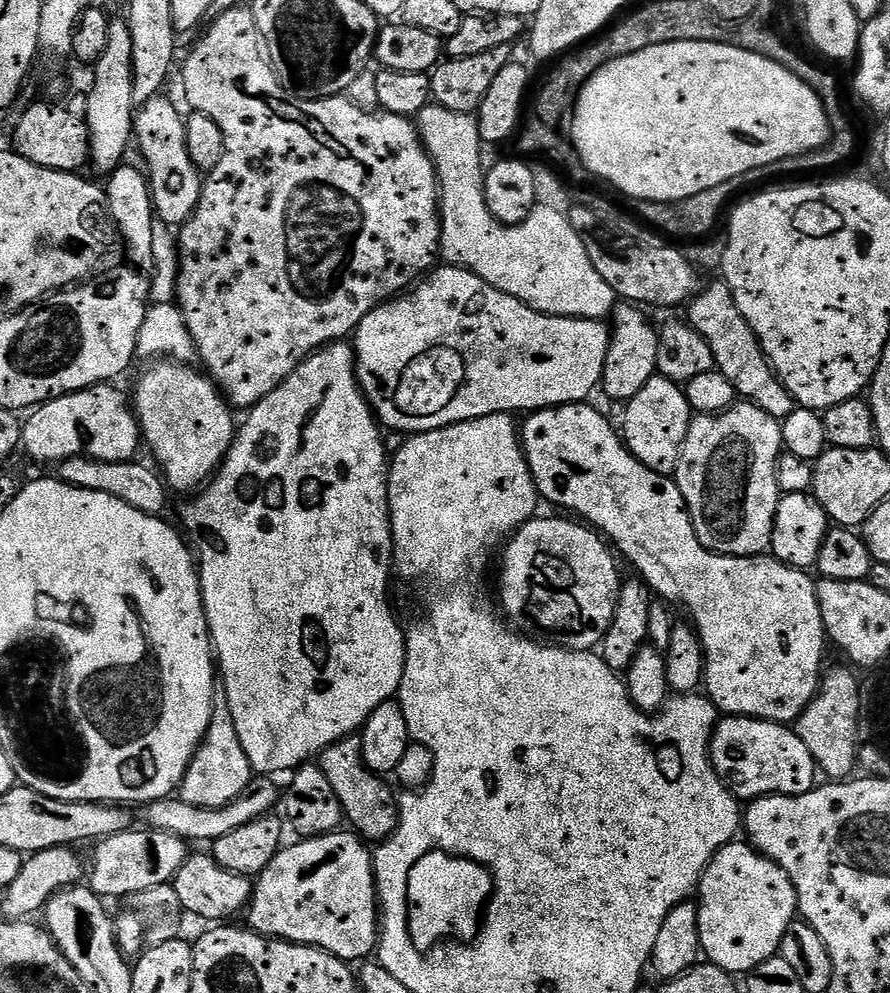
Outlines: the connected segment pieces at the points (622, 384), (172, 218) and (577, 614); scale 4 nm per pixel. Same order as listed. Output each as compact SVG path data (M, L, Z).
M627 302L617 303L610 317L610 335L608 338L608 353L604 363L604 373L600 379L602 392L612 400L627 402L657 375L658 342L660 333L657 325L648 321L649 313L643 307Z
M157 98L137 111L134 140L148 163L146 175L152 190L152 206L159 219L171 226L183 225L202 198L202 173L194 166L186 146L185 117L165 98Z
M540 519L527 520L503 545L499 607L502 612L504 607L503 615L513 625L522 623L528 616L534 627L561 636L565 648L576 652L595 649L604 641L614 618L616 595L622 583L622 575L616 569L617 557L591 527L575 519Z

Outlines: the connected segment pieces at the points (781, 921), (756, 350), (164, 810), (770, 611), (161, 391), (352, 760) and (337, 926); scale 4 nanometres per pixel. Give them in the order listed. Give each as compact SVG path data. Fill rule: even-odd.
M740 843L722 846L712 855L712 861L706 865L704 875L700 877L698 889L698 930L703 955L722 970L733 974L752 972L762 962L777 955L786 930L798 916L796 891L786 870L782 870L763 852L753 848L751 843Z
M717 282L703 289L695 300L687 305L687 323L692 325L698 334L710 342L710 350L714 350L716 368L726 378L730 378L730 386L734 386L737 397L743 398L747 403L756 404L762 410L783 421L798 407L795 398L790 394L783 381L776 376L772 364L765 356L750 322L742 318L742 310L738 310L738 302L734 302L734 294L727 284Z
M253 778L246 786L246 790L242 790L242 794L238 794L238 798L234 798L226 806L221 808L203 808L202 806L194 806L190 802L179 798L169 798L166 800L153 800L151 804L143 809L144 820L149 829L158 832L170 832L175 836L195 842L195 840L205 840L211 842L218 838L226 838L226 834L230 834L230 830L238 830L238 826L246 826L246 822L254 822L258 818L269 815L273 811L272 808L281 803L282 792L272 778Z
M591 403L557 404L554 408L539 409L527 417L522 424L522 443L524 456L528 460L528 468L532 471L532 477L536 483L536 491L544 496L552 504L565 508L565 513L575 514L581 521L587 522L597 533L603 534L614 545L615 551L621 557L625 556L634 567L637 568L639 579L648 583L649 588L659 599L665 600L669 605L681 604L688 611L687 619L694 625L696 633L700 636L700 645L704 648L704 679L703 687L706 695L724 716L753 716L756 720L773 720L775 724L791 725L806 710L806 706L816 696L822 679L824 664L824 644L826 645L826 633L824 631L824 619L816 593L817 581L808 577L807 571L792 568L782 563L772 554L758 556L724 556L721 552L712 552L702 542L698 542L698 534L692 525L692 519L688 513L686 502L682 498L682 490L676 485L671 475L650 470L628 449L621 433L612 429L612 424L596 408L591 408Z
M156 362L151 366L141 374L136 400L134 396L142 440L156 455L167 487L191 493L216 475L236 439L238 420L232 417L232 405L203 371L195 372L195 367L175 362ZM192 456L204 456L204 460L192 460Z
M353 734L334 742L320 753L318 766L326 774L334 794L338 794L338 802L342 802L345 821L365 841L383 842L394 834L398 826L400 806L397 793L392 793L391 786L384 781L387 779L379 772L371 772L366 766L363 741L363 735Z
M337 830L328 833L326 836L300 838L295 841L297 844L290 845L291 843L289 843L287 846L281 847L279 854L270 862L270 866L266 866L266 870L260 873L258 879L255 881L252 890L252 899L246 909L246 917L248 916L246 924L251 931L259 932L261 936L277 940L288 940L291 944L310 944L313 948L321 948L324 952L334 954L337 958L345 962L353 962L352 960L360 960L359 962L367 961L371 957L368 955L371 952L373 955L377 951L380 939L380 917L378 915L374 856L370 851L369 845L355 831L344 831Z

